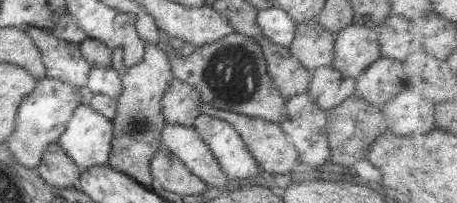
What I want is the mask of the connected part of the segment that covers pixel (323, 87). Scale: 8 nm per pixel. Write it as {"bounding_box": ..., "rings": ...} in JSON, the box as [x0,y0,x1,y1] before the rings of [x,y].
{"bounding_box":[306,66,356,112],"rings":[[[320,66],[311,73],[311,81],[306,92],[325,112],[356,93],[354,79],[334,70],[331,66]]]}

